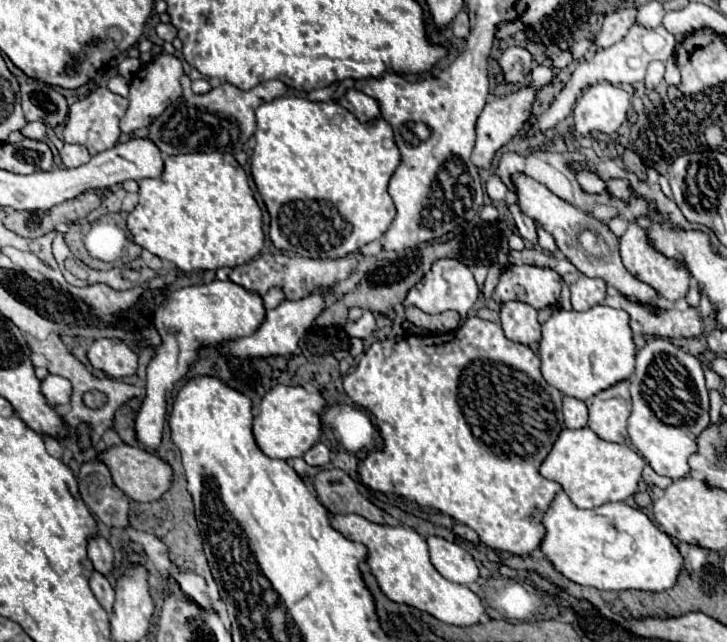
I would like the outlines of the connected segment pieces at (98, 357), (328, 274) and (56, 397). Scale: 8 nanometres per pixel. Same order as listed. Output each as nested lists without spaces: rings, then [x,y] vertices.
[[[99,338],[93,342],[93,346],[87,352],[89,362],[93,364],[93,368],[103,370],[107,376],[111,378],[125,378],[125,376],[133,376],[137,372],[137,354],[119,338]]]
[[[261,254],[255,260],[251,260],[249,264],[233,268],[233,282],[243,288],[251,288],[259,294],[265,294],[273,286],[281,286],[287,300],[299,300],[319,288],[331,288],[337,282],[341,282],[343,278],[347,278],[349,272],[357,266],[357,260],[359,260],[357,254],[339,258],[339,260],[311,260],[311,258],[303,258],[303,256],[289,258],[283,254]]]
[[[49,374],[45,380],[41,380],[41,392],[43,392],[45,400],[51,406],[69,404],[69,398],[71,398],[71,382],[65,380],[65,378],[61,378],[61,376]]]

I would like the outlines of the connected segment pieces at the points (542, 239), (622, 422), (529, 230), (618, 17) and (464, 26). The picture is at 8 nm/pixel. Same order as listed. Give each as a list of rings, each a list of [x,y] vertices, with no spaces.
[[[539,228],[539,246],[541,246],[545,252],[553,254],[555,258],[559,258],[559,256],[561,256],[561,252],[559,252],[559,248],[557,248],[555,240],[553,240],[553,238],[543,230],[543,228]]]
[[[629,380],[613,384],[591,396],[585,404],[589,408],[589,428],[599,438],[619,444],[627,440],[627,418],[631,414]]]
[[[511,204],[511,212],[513,212],[513,218],[515,218],[515,224],[517,224],[521,238],[529,240],[531,244],[537,246],[537,226],[535,226],[535,222],[531,218],[527,218],[525,214],[521,214],[517,204]]]
[[[633,6],[615,12],[615,14],[609,14],[605,18],[601,30],[593,36],[591,42],[599,48],[613,46],[617,40],[621,40],[627,34],[629,26],[635,22],[635,16],[637,16],[637,8],[633,8]]]
[[[461,10],[461,12],[455,16],[455,20],[453,20],[453,32],[455,32],[455,36],[459,36],[459,38],[465,38],[465,36],[469,34],[469,16],[467,16],[465,10]]]

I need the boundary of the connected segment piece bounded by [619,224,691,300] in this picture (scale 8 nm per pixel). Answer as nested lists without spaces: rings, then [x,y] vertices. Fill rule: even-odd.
[[[631,224],[627,228],[627,232],[619,238],[619,246],[621,246],[621,258],[623,258],[623,264],[625,268],[639,280],[647,282],[651,288],[657,290],[657,294],[661,298],[667,298],[667,300],[679,300],[679,298],[685,298],[687,290],[689,290],[689,272],[683,268],[683,266],[677,266],[673,260],[665,258],[663,254],[659,254],[657,250],[651,248],[651,244],[647,242],[647,236],[645,236],[645,230],[639,226],[639,224]]]

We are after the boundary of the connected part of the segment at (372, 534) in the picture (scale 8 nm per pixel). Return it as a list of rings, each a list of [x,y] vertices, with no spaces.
[[[335,514],[329,518],[331,526],[353,542],[361,542],[367,548],[367,566],[375,576],[381,592],[399,604],[413,606],[421,612],[431,614],[433,618],[453,624],[453,626],[471,626],[477,624],[485,614],[485,604],[473,594],[467,586],[455,584],[443,578],[433,564],[429,562],[427,542],[413,528],[407,526],[383,526],[365,520],[359,514]]]

